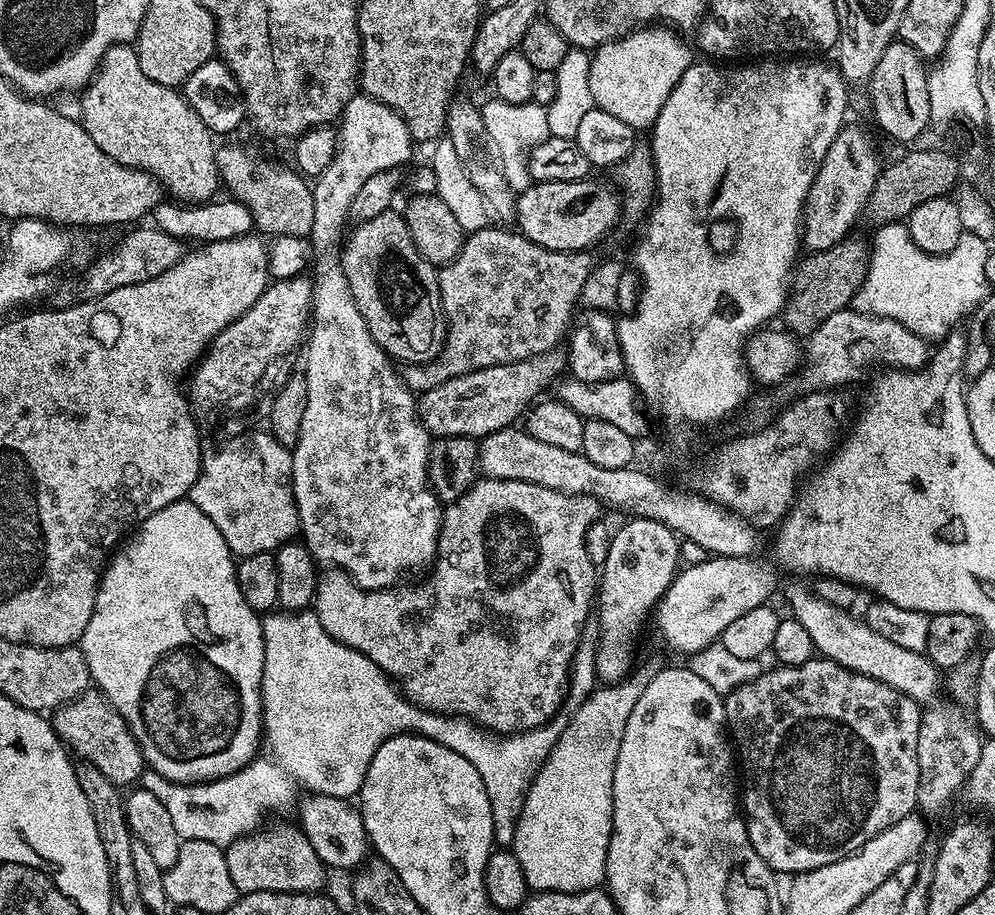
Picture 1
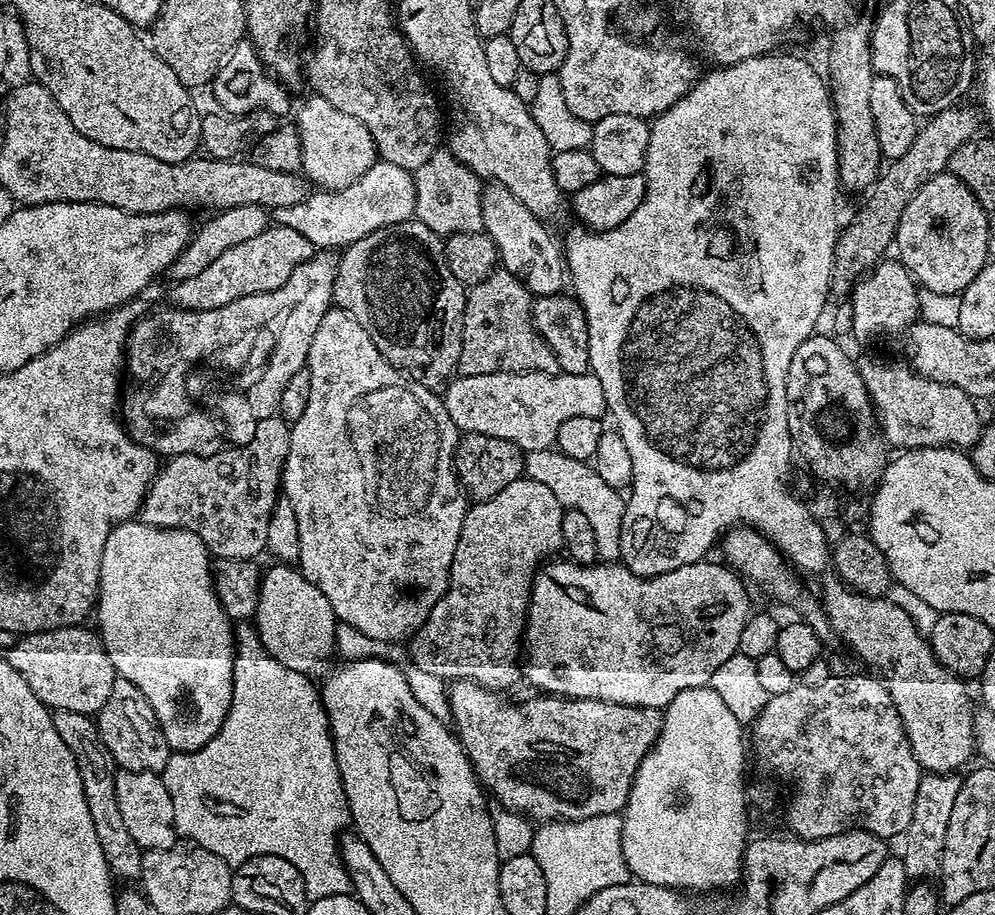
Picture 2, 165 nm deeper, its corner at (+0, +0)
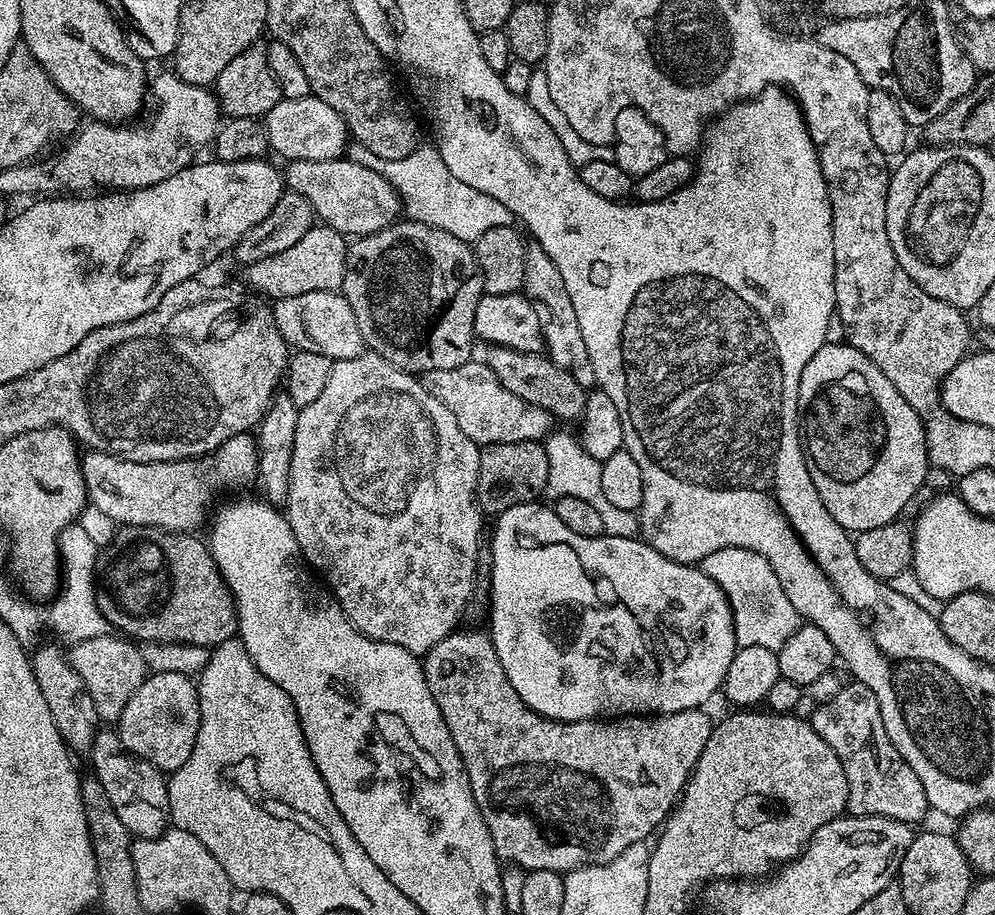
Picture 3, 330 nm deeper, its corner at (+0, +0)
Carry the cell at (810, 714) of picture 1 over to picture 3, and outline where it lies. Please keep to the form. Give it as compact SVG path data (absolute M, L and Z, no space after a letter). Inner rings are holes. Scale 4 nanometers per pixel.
M848 682L845 688L838 689L825 704L813 710L810 723L842 762L848 783L847 815L881 816L909 826L916 826L924 815L929 815L926 790L922 790L918 774L910 770L894 742L890 742L886 726L882 726L878 698L865 684Z

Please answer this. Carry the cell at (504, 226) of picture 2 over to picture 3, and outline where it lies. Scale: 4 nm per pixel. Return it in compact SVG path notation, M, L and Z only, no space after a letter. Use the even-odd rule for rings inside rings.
M535 242L529 243L526 250L526 274L522 292L546 317L542 323L542 338L544 352L548 359L554 362L554 366L562 366L562 370L566 370L566 374L570 374L574 382L578 382L586 390L591 389L596 384L594 362L590 362L590 350L586 350L586 338L582 338L582 330L578 330L578 318L574 315L574 305L570 303L570 293L566 291L566 282L562 282L562 274L558 274L558 266L550 262L550 254L546 254L546 250L542 250L542 246Z

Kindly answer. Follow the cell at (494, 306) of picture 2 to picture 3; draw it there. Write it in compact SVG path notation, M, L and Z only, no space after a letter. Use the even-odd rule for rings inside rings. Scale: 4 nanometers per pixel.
M495 346L489 347L487 351L482 356L483 363L496 375L498 382L502 382L506 390L510 390L510 394L518 394L518 398L546 410L557 421L579 421L584 412L586 389L574 382L574 378L570 378L570 374L566 374L562 366L554 366L554 362L547 355L539 352L519 352Z

